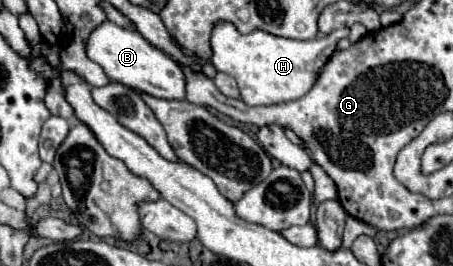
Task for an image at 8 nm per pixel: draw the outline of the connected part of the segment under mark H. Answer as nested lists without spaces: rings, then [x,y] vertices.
[[[217,21],[211,31],[211,59],[209,63],[237,81],[241,99],[247,105],[275,105],[283,101],[295,101],[303,97],[311,85],[315,85],[315,73],[333,55],[339,39],[347,37],[349,29],[335,29],[329,35],[315,37],[311,41],[295,41],[271,35],[263,29],[253,29],[241,35],[229,21]]]

